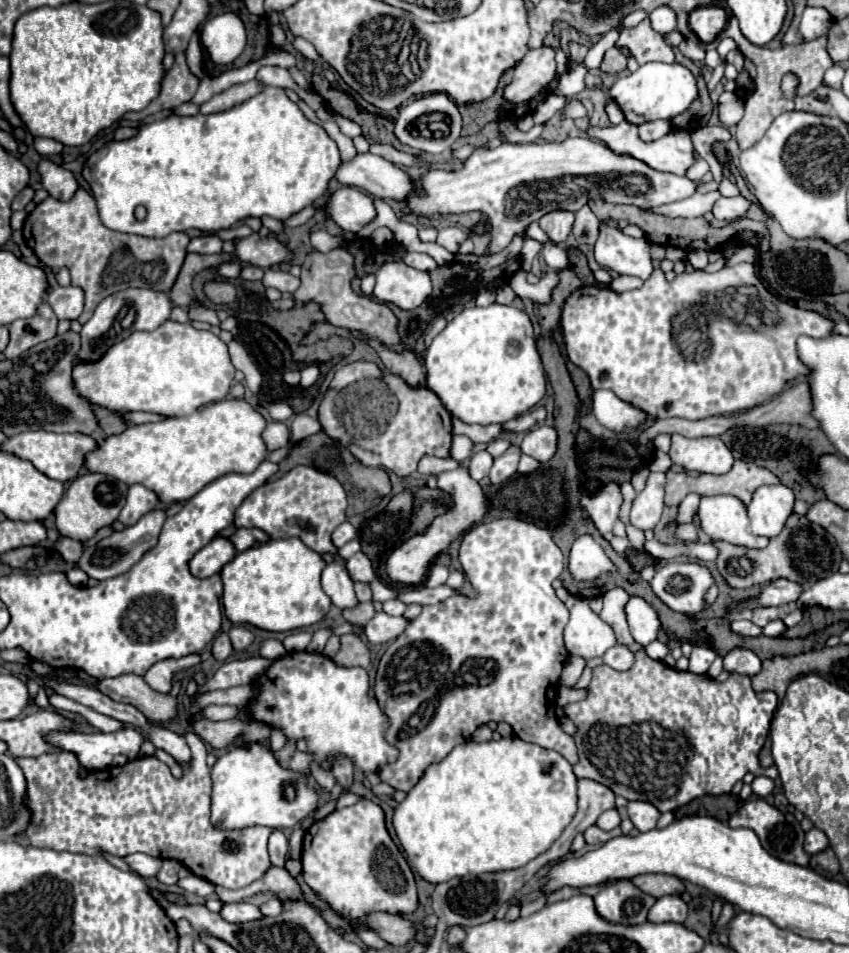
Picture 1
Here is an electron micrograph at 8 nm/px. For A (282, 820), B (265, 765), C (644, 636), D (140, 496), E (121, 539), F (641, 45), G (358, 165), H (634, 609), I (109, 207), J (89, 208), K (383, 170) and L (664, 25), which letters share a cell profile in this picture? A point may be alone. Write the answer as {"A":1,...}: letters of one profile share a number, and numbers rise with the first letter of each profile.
{"A":1,"B":1,"C":2,"D":3,"E":4,"F":5,"G":6,"H":2,"I":7,"J":8,"K":6,"L":9}

